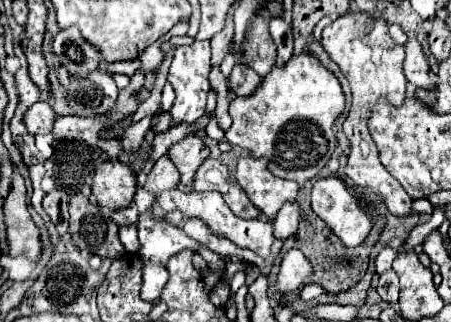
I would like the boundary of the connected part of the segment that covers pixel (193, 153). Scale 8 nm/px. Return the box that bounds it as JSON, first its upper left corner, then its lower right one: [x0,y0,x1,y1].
[167,135,209,191]

